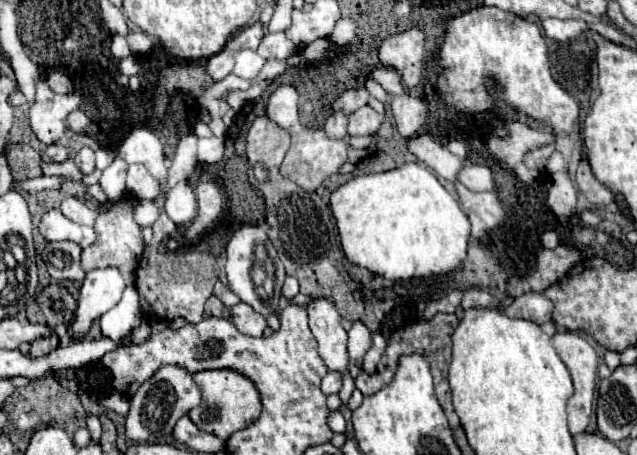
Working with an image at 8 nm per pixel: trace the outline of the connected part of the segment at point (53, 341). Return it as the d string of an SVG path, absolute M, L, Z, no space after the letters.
M53 334L51 338L39 338L39 340L35 340L35 342L31 344L31 352L29 352L29 356L31 356L31 358L45 356L45 354L53 352L57 346L59 346L59 340L57 340L55 334Z

